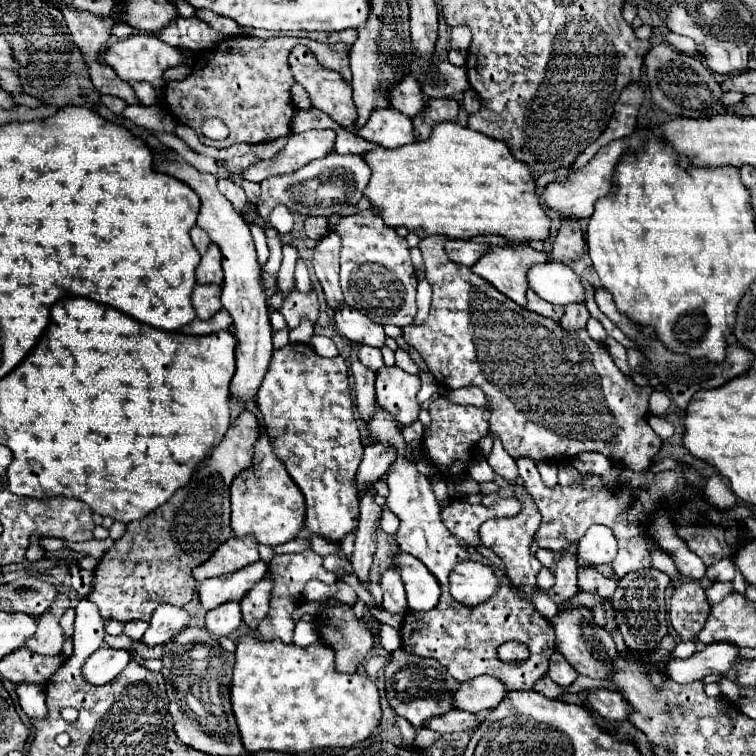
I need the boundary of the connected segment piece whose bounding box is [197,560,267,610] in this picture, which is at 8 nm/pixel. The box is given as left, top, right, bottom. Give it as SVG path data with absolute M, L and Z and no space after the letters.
M259 560L251 566L245 566L243 570L237 570L235 574L203 580L197 590L199 602L203 604L205 610L211 610L229 600L241 600L245 592L251 590L251 586L265 576L265 572L267 572L267 564Z

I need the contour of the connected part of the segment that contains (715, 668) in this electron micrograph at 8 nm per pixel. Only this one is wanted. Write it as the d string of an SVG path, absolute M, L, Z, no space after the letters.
M715 642L685 660L671 660L665 674L679 684L703 680L709 674L725 674L737 662L737 648L727 642Z

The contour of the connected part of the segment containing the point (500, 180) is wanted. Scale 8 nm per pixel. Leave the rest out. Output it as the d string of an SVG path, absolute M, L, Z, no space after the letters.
M439 122L439 126L431 130L427 142L415 140L395 150L375 148L365 152L363 158L371 166L371 180L363 190L363 196L369 198L375 212L391 228L405 226L419 238L441 234L447 238L469 240L481 234L499 234L505 236L511 246L529 244L531 240L545 242L549 238L551 218L539 202L533 174L527 170L527 164L513 158L505 142L475 134L475 130L463 128L457 122Z

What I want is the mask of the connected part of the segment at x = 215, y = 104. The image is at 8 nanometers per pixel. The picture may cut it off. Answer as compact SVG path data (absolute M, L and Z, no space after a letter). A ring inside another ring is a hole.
M233 36L225 38L217 50L205 52L203 62L195 62L191 74L179 82L167 82L163 94L165 110L179 122L193 128L205 146L227 148L237 142L259 144L287 136L291 132L291 120L295 116L295 106L291 100L291 88L295 78L287 66L287 56L295 44L305 44L315 52L321 66L335 70L351 86L349 52L351 44L321 44L307 38L253 38L253 36ZM205 118L221 118L231 130L227 140L215 142L199 132Z

